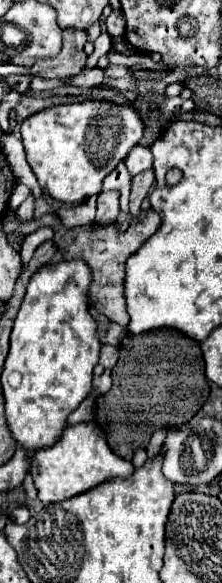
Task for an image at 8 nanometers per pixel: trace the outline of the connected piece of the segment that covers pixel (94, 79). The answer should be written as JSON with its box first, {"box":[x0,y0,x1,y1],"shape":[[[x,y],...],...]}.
{"box":[72,69,106,87],"shape":[[[98,69],[98,73],[86,73],[86,75],[78,75],[76,79],[72,79],[72,85],[78,85],[78,87],[92,87],[92,85],[100,85],[104,81],[104,75],[106,69]]]}

